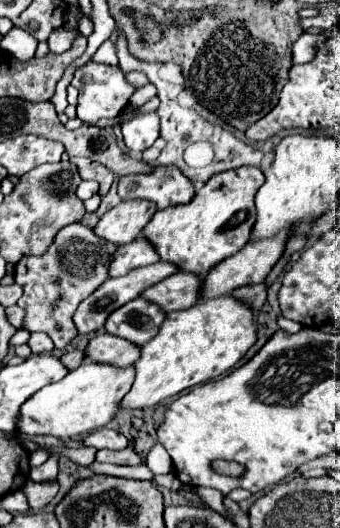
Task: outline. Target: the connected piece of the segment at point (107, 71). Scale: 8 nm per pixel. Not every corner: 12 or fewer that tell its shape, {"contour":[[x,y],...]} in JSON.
{"contour":[[87,62],[71,82],[77,118],[115,118],[135,88],[119,66]]}

